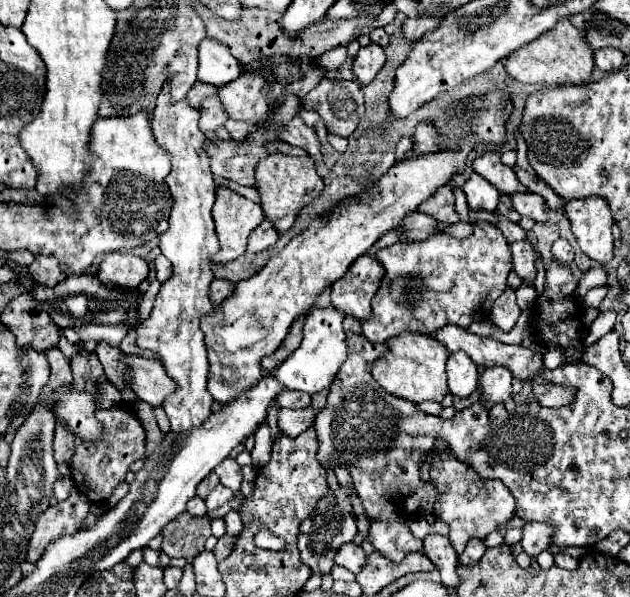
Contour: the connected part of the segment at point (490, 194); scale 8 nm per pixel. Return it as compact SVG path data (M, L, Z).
M473 172L465 182L463 190L467 194L467 204L473 212L479 212L479 210L495 212L499 202L499 190L493 184L489 184L485 178Z

